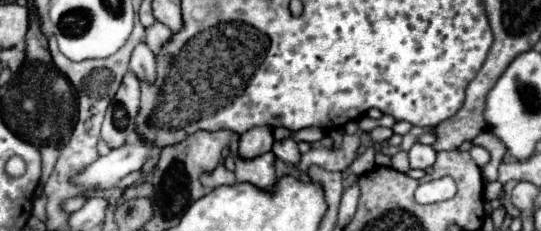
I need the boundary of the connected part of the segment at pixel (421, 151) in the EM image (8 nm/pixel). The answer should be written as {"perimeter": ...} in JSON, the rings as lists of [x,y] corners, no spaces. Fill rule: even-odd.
{"perimeter":[[[414,144],[408,156],[410,156],[410,168],[426,170],[436,162],[436,150],[426,144]]]}

